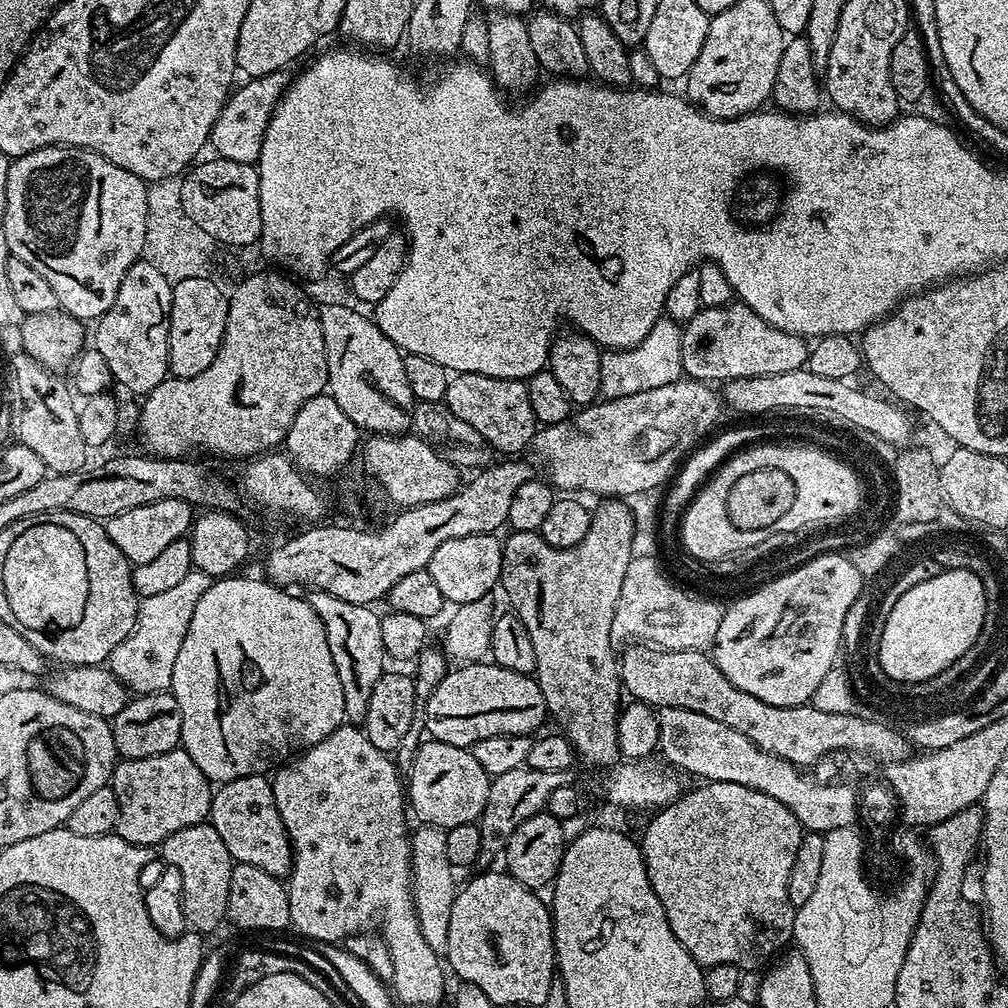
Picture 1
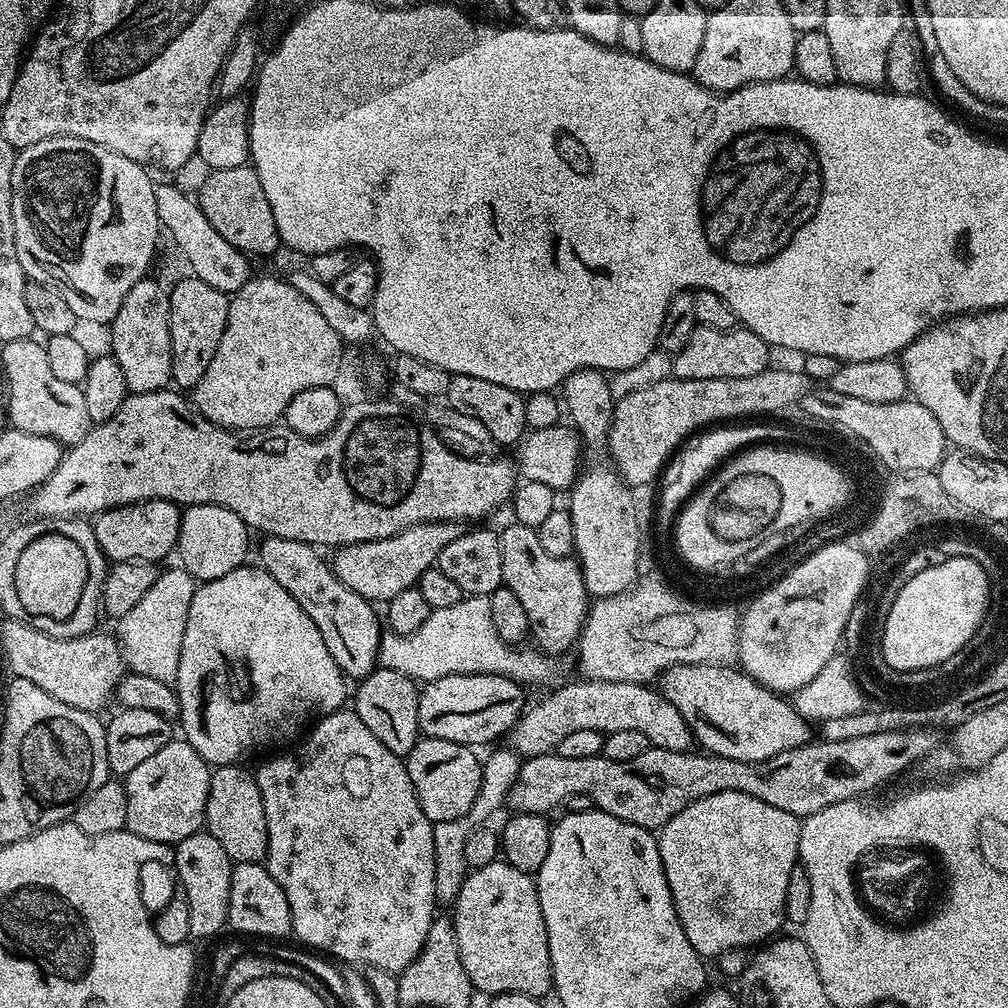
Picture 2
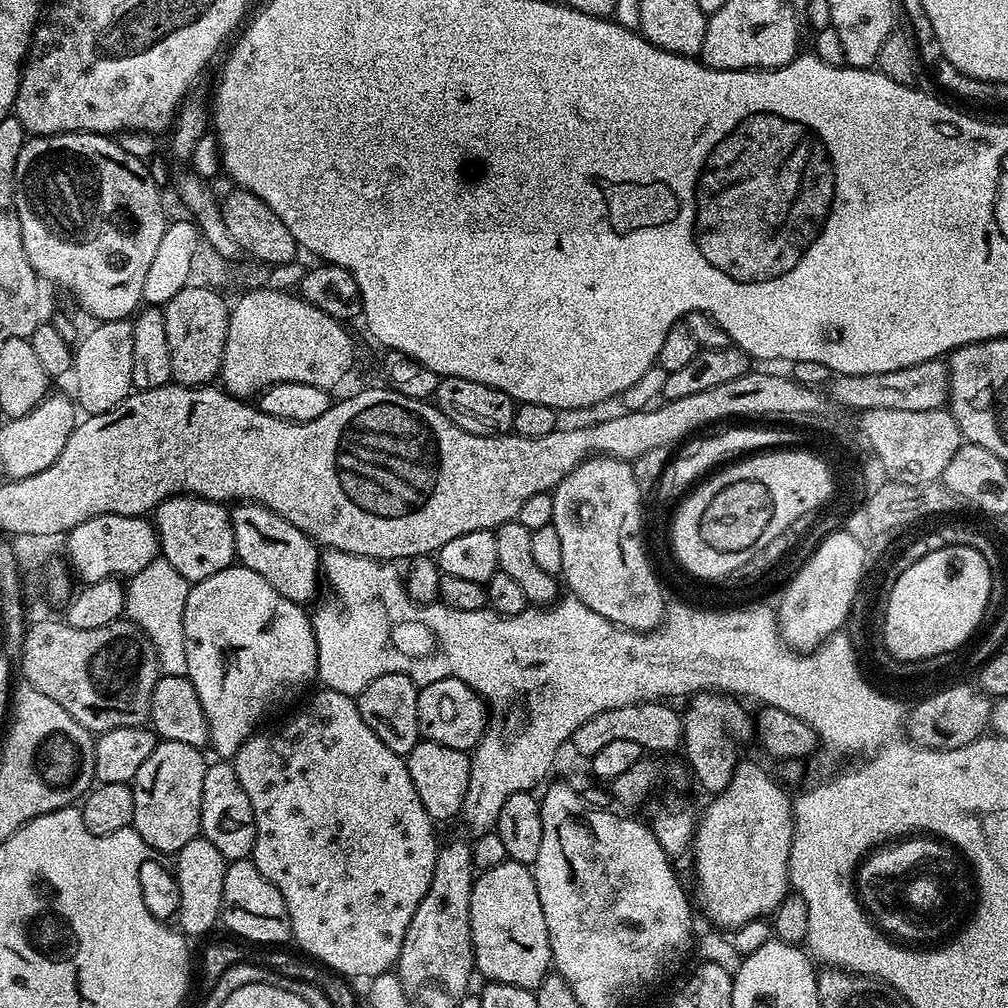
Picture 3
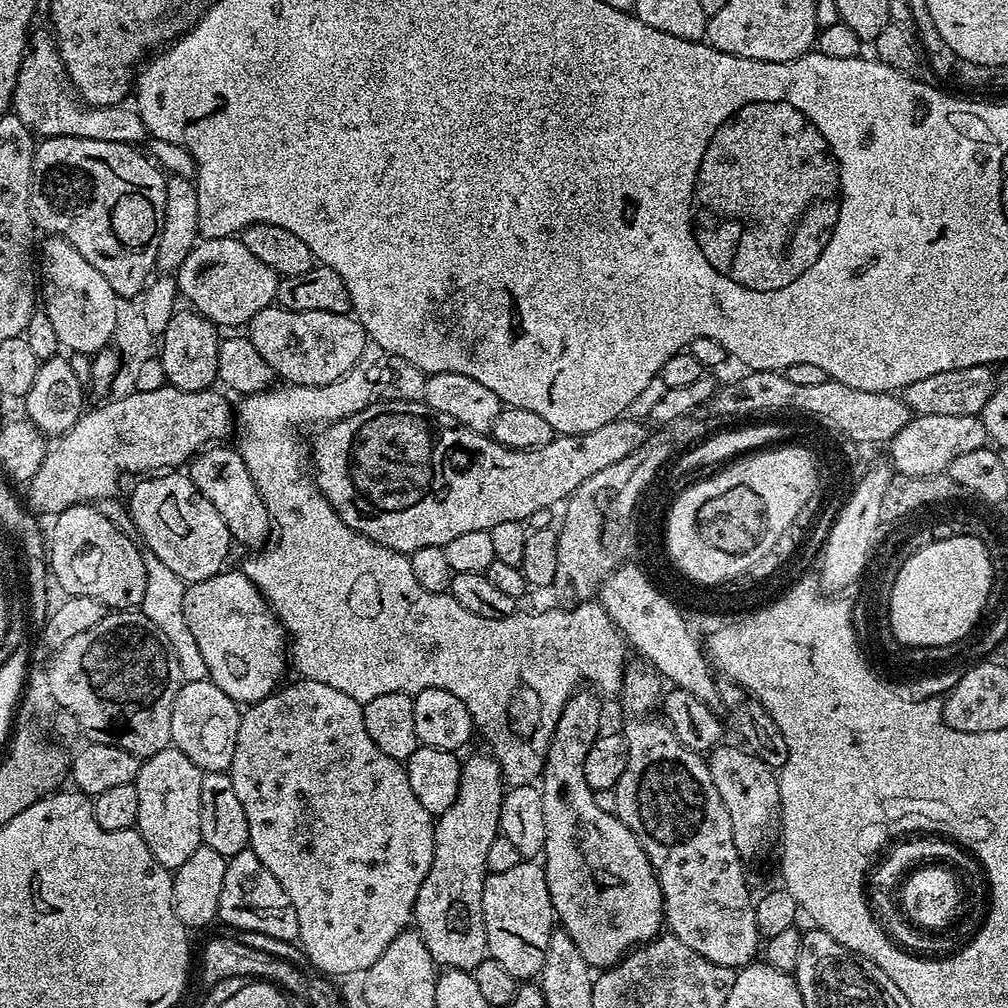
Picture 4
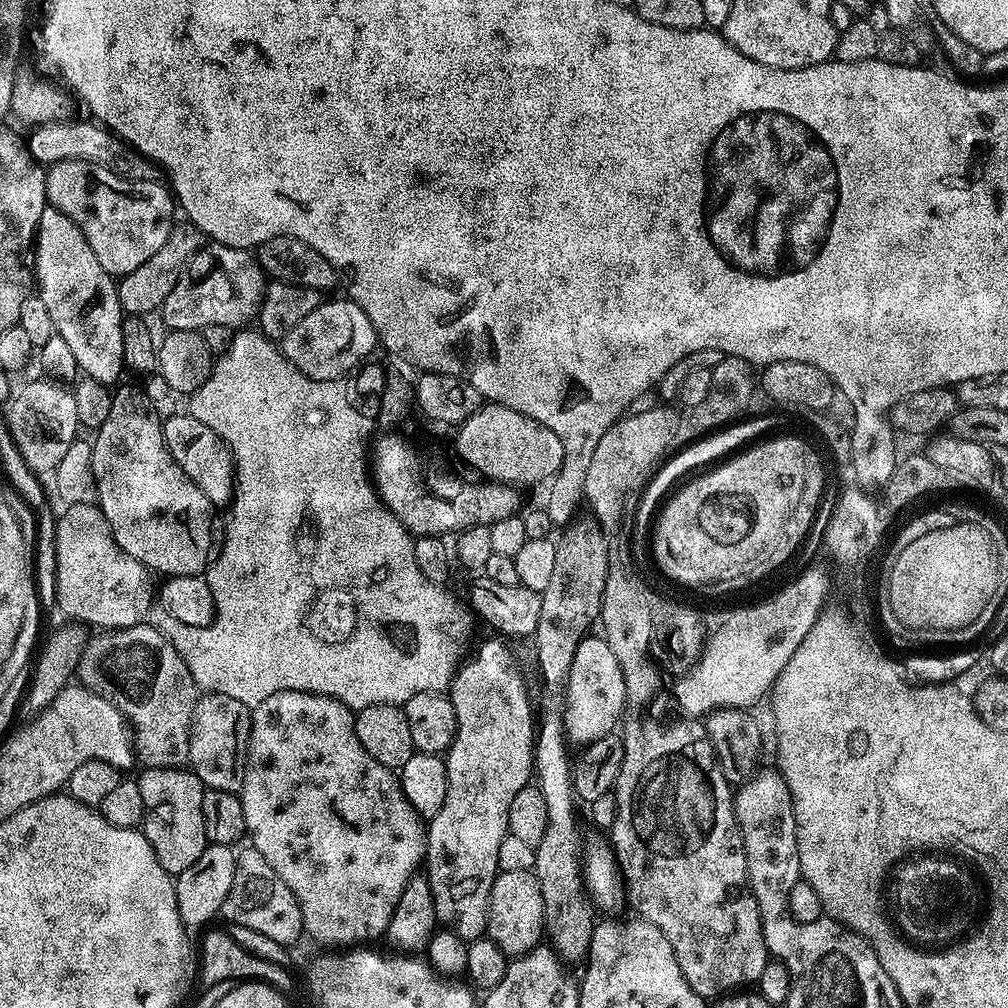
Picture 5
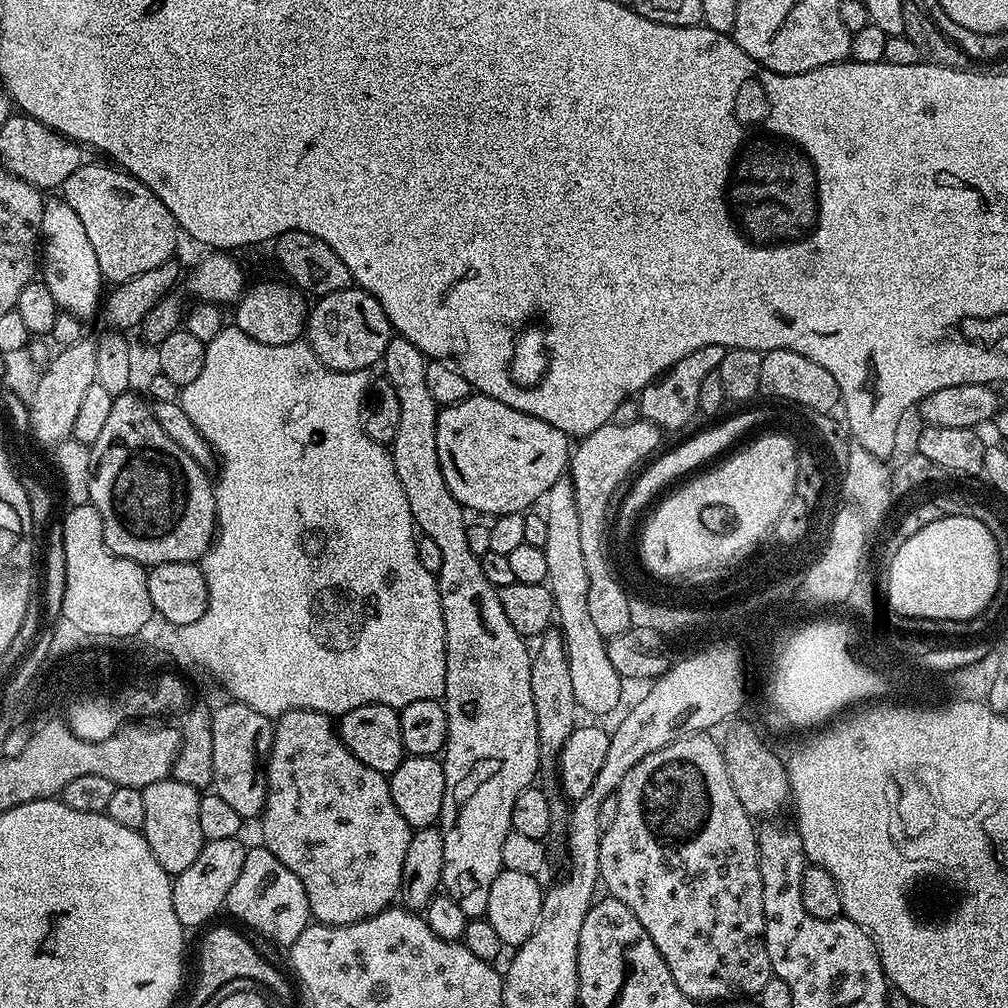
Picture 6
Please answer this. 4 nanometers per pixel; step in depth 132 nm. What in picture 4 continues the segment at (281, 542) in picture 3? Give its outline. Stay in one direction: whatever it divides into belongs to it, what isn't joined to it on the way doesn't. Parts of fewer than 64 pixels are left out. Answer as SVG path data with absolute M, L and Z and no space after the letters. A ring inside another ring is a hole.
M209 446L197 452L187 465L186 474L194 481L196 489L212 503L214 510L222 514L222 522L226 522L226 530L230 530L237 545L252 548L248 550L263 549L269 543L268 535L274 532L272 515L266 502L262 502L262 494L258 494L239 451L235 447L220 447L224 446Z

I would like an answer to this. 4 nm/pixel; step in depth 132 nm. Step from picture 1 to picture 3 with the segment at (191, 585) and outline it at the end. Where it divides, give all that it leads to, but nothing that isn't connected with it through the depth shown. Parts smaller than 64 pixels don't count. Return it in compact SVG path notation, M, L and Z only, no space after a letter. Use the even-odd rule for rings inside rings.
M157 558L150 562L150 566L146 566L146 570L139 572L137 576L131 577L126 584L126 599L124 601L124 611L127 619L131 620L132 623L137 624L140 629L147 634L150 638L150 642L154 646L154 650L158 654L158 662L160 663L160 671L166 676L187 676L188 671L186 670L186 650L184 649L184 603L188 597L188 590L190 584L189 581L182 578L182 574L178 574L178 570L174 570L174 566L170 566L170 562L163 558Z

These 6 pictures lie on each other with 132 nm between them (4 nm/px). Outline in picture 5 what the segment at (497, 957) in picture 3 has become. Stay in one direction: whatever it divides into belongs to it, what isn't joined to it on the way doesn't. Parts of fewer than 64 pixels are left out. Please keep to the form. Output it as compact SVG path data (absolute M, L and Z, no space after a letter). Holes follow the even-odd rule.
M499 871L492 883L488 899L487 935L504 951L505 956L515 958L526 956L541 947L546 936L542 890L536 881L535 871Z

